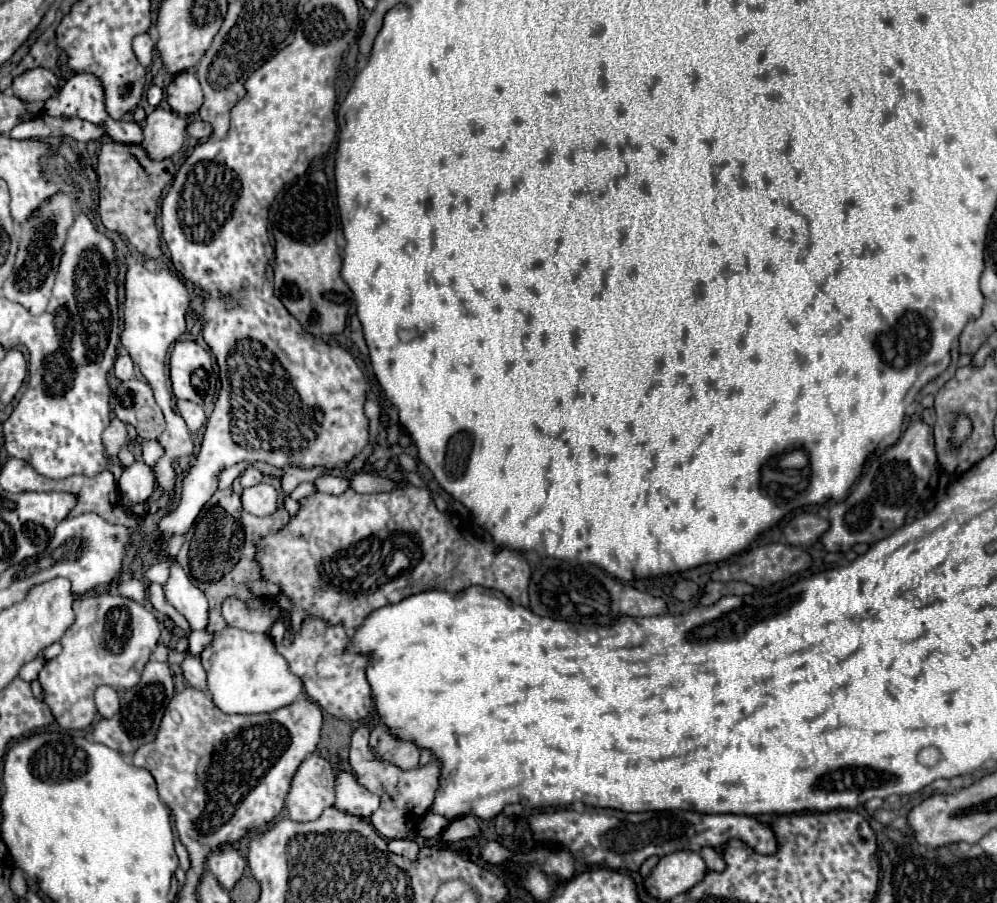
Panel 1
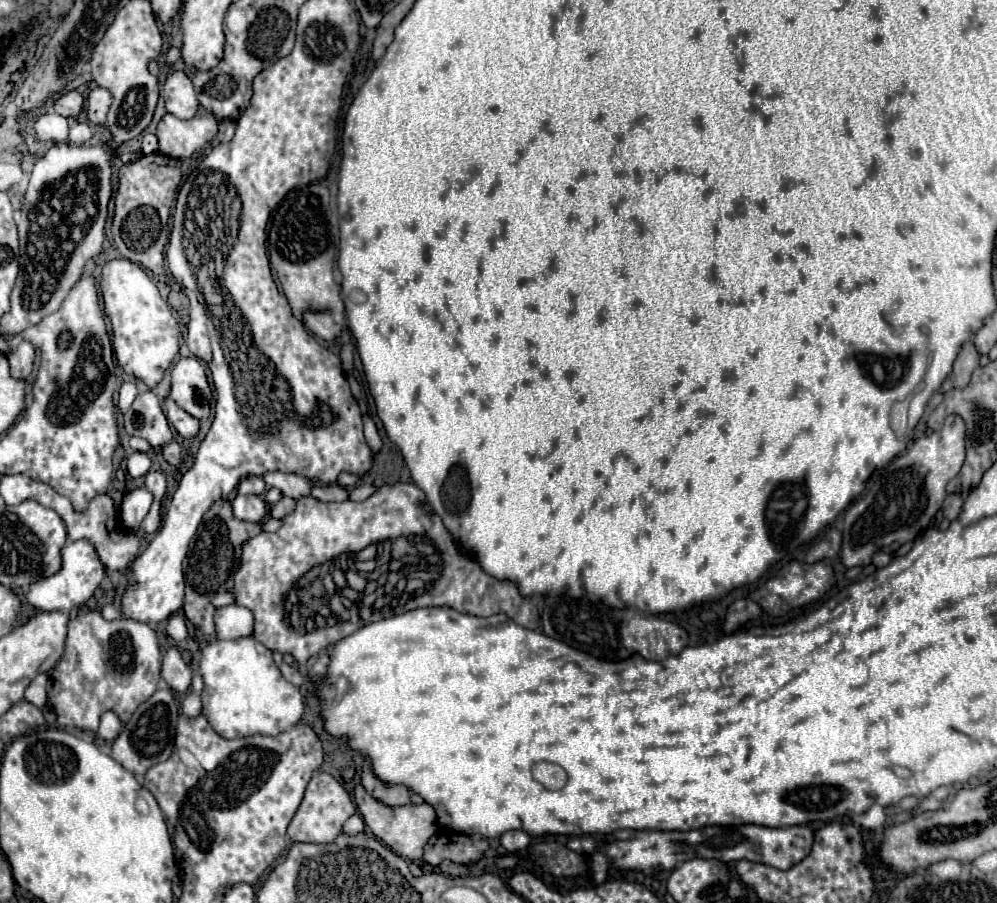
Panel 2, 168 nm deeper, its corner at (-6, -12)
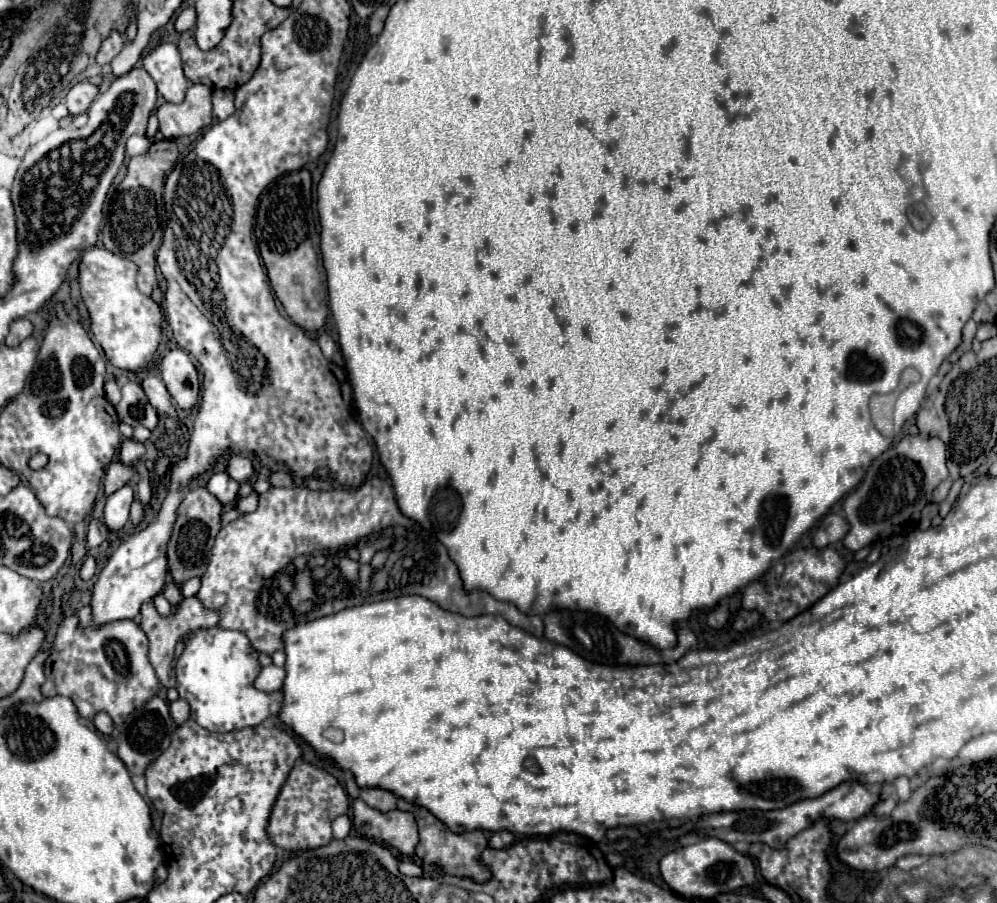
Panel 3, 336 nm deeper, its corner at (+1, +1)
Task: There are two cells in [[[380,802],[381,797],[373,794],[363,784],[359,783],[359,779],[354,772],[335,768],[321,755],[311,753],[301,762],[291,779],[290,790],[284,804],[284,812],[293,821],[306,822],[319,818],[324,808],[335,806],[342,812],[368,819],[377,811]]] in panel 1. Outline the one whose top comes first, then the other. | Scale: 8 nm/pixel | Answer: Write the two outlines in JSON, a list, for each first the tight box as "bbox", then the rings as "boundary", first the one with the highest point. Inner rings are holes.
[{"bbox":[284,753,335,822],"boundary":[[[317,753],[307,755],[298,766],[291,779],[290,790],[284,804],[285,814],[296,822],[316,820],[323,813],[324,808],[334,806],[335,766]]]},{"bbox":[335,768,381,819],"boundary":[[[335,768],[335,773],[335,808],[367,819],[377,811],[381,797],[359,783],[354,772]]]}]

